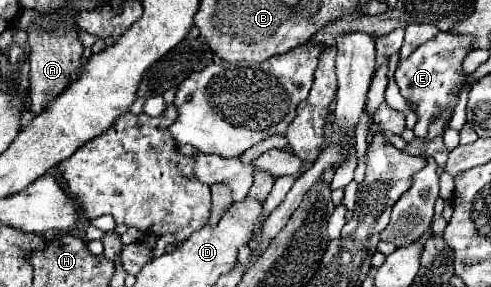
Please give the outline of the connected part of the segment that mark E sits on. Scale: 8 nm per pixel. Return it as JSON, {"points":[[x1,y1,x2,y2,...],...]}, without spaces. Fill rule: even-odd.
{"points":[[439,32,435,38,421,44,401,66,395,70,395,80,401,88,401,96,415,104,417,124,413,128,417,138,425,138,431,122,435,122,447,108,455,108,459,102,459,90,465,84,463,60,473,50,475,36,457,36,453,32]]}

